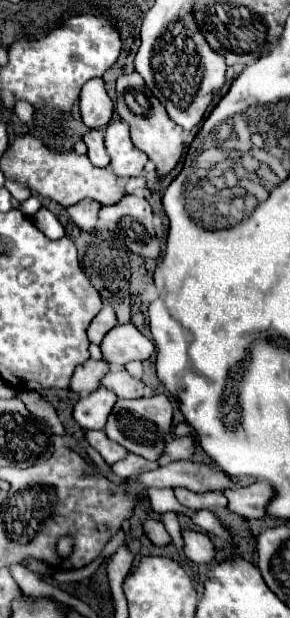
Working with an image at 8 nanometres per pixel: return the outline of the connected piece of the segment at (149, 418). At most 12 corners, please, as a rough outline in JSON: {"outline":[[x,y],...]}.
{"outline":[[162,393],[118,399],[104,431],[156,461],[172,433]]}

